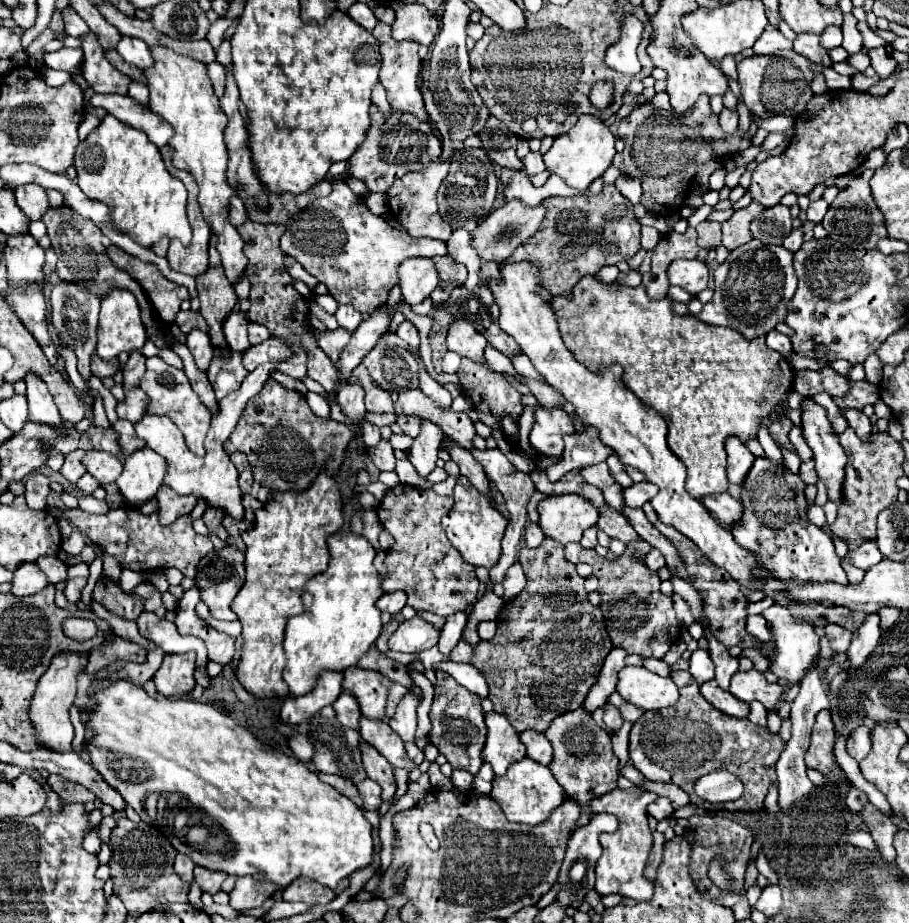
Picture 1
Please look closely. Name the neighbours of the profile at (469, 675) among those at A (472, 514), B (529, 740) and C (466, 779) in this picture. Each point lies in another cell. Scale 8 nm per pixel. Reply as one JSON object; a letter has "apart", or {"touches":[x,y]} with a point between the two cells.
{"A":"apart","B":"apart","C":"apart"}

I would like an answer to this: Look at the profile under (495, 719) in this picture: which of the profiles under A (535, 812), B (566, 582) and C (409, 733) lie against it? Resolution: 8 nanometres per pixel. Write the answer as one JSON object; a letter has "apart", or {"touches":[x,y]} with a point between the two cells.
{"A":{"touches":[509,766]},"B":{"touches":[507,719]},"C":"apart"}

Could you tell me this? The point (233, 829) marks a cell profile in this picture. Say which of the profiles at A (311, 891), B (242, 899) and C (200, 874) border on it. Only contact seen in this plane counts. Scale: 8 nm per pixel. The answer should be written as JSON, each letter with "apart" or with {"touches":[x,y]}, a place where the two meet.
{"A":{"touches":[317,881]},"B":{"touches":[260,880]},"C":{"touches":[212,869]}}

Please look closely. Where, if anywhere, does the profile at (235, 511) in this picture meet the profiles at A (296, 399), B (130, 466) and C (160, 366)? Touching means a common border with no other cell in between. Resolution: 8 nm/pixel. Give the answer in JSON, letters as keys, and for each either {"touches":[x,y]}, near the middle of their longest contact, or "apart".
{"A":{"touches":[241,415]},"B":{"touches":[160,456]},"C":{"touches":[183,434]}}

